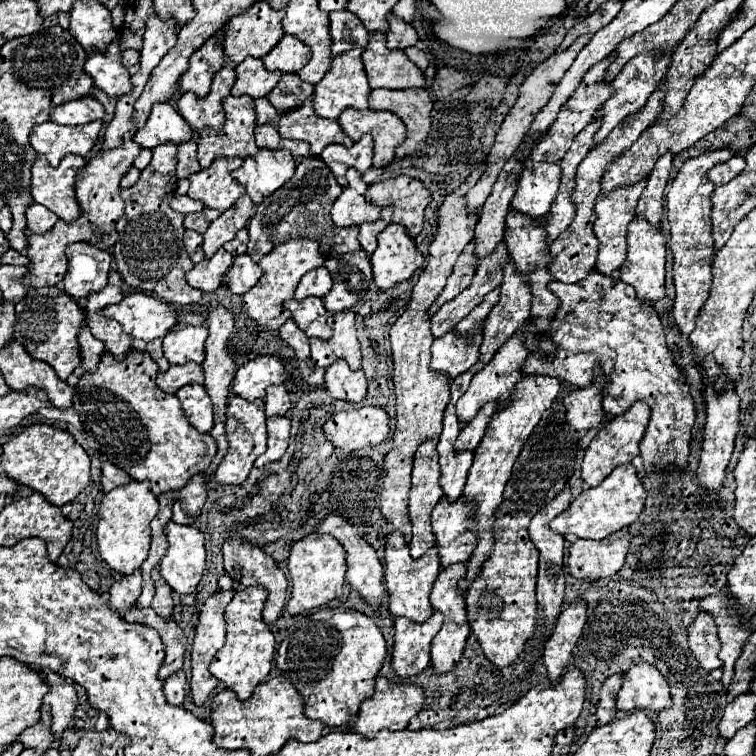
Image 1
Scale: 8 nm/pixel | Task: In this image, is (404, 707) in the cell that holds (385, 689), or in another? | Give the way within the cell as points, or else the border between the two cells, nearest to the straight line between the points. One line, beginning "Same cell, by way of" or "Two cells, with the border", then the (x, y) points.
Same cell, by way of (391, 702)

